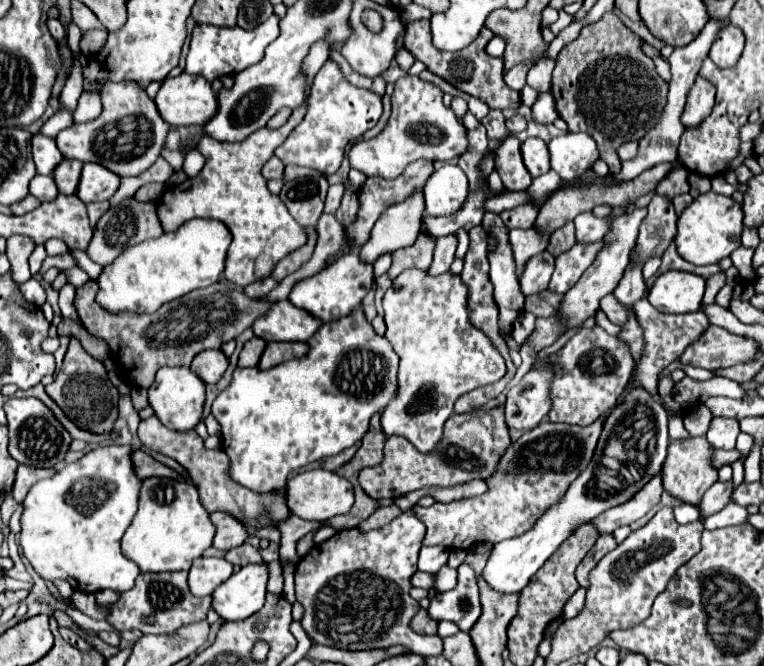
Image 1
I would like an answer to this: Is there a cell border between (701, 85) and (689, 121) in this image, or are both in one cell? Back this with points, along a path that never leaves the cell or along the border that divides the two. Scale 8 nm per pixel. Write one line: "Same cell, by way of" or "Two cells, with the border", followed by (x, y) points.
Same cell, by way of (701, 108)

